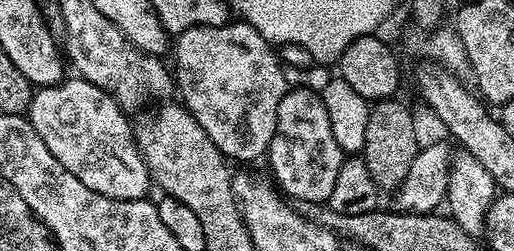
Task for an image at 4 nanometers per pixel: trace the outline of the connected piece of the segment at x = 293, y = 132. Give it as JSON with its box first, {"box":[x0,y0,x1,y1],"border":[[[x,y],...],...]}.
{"box":[268,86,344,204],"border":[[[291,86],[287,89],[284,97],[280,101],[280,109],[276,117],[276,133],[272,137],[268,152],[270,167],[274,170],[272,177],[277,183],[277,186],[291,200],[299,199],[299,201],[294,200],[299,204],[325,204],[329,200],[332,189],[336,185],[336,173],[340,173],[340,165],[342,164],[343,158],[344,148],[336,145],[332,121],[328,121],[328,109],[324,105],[321,94],[317,90],[313,91],[310,87]]]}

